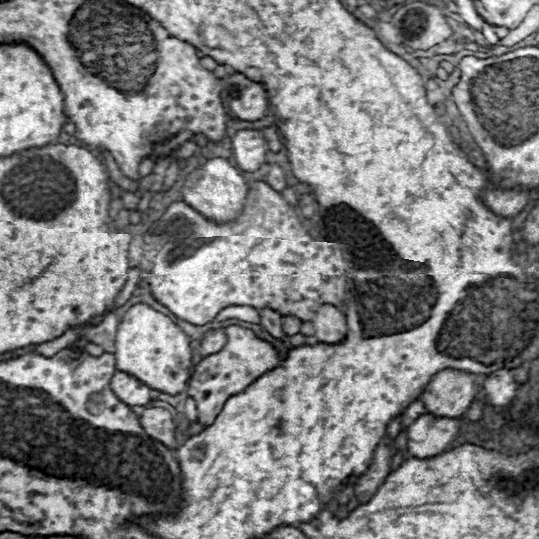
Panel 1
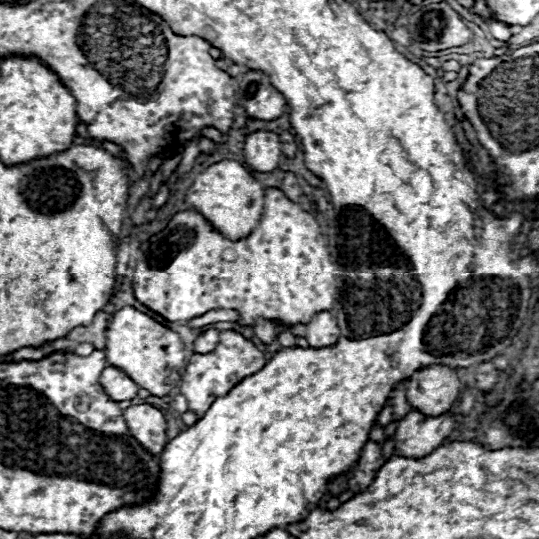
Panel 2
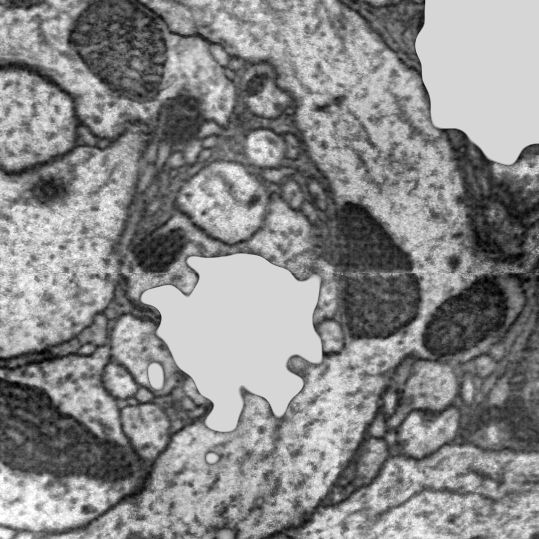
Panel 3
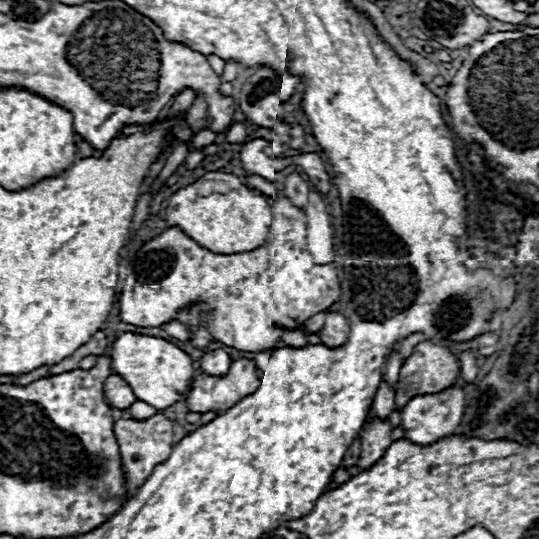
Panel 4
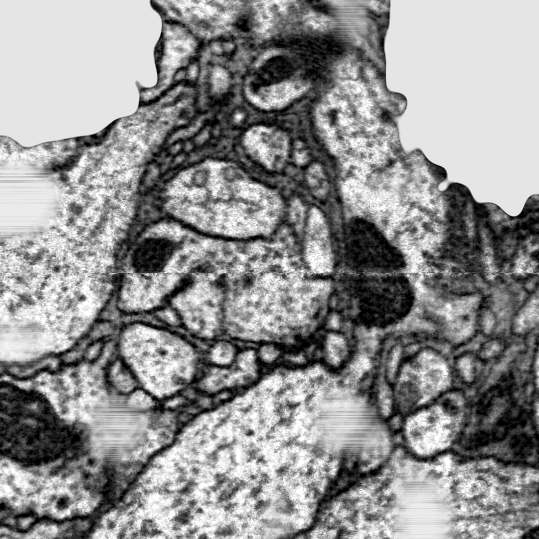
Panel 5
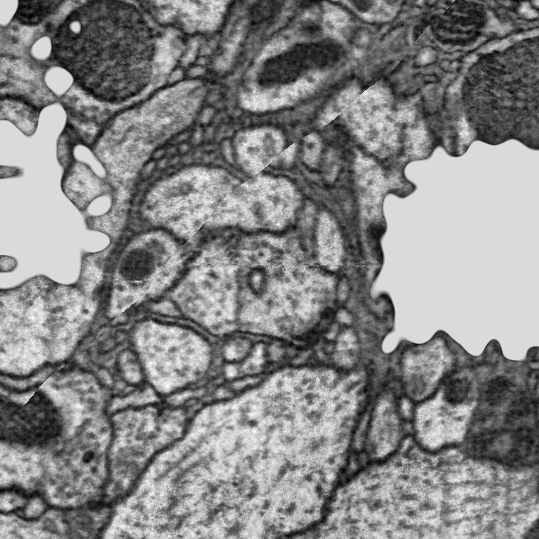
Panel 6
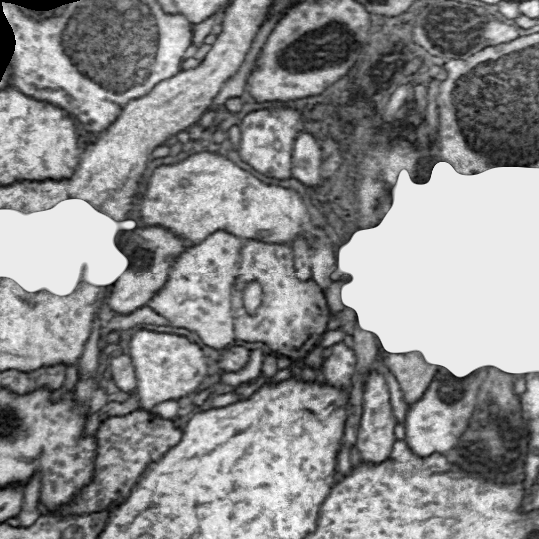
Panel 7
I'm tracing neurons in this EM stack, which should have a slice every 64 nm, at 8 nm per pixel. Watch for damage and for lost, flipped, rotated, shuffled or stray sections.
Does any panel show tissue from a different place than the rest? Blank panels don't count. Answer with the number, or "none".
none

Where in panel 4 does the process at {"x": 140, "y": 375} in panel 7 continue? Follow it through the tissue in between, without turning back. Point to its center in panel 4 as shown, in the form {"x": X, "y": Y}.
{"x": 158, "y": 373}

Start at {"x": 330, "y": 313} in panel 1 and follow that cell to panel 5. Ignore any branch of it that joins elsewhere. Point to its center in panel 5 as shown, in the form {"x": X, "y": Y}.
{"x": 336, "y": 347}

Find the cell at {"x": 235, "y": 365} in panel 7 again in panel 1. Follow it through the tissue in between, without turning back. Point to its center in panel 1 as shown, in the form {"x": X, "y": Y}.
{"x": 214, "y": 341}

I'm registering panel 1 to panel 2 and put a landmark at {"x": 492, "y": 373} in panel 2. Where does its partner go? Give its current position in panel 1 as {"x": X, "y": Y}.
{"x": 505, "y": 374}

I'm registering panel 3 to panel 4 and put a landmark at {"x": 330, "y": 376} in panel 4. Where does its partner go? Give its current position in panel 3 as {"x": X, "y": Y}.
{"x": 328, "y": 389}

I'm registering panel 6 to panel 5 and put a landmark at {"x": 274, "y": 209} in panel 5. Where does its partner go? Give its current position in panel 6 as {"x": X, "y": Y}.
{"x": 282, "y": 201}

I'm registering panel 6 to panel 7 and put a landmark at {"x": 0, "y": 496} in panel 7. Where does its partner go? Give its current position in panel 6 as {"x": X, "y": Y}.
{"x": 8, "y": 488}

